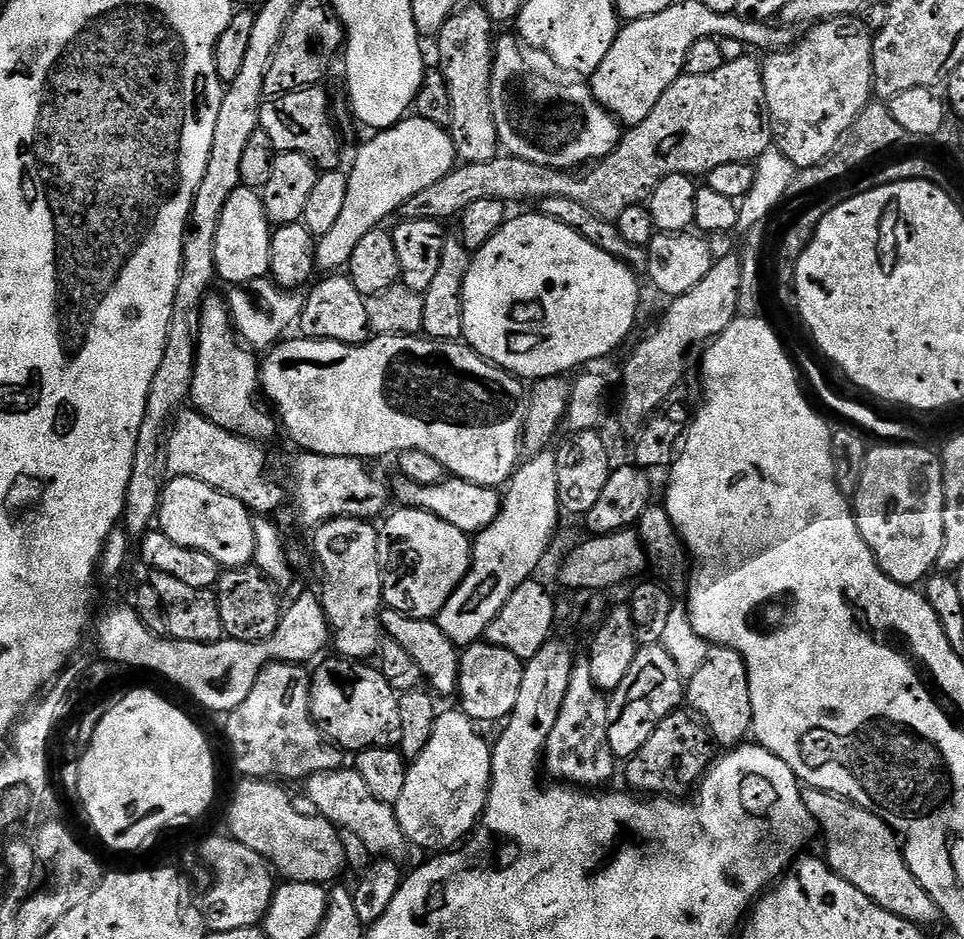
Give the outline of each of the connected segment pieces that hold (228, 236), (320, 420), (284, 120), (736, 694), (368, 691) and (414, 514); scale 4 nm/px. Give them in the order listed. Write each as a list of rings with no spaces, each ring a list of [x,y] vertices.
[[[236,188],[234,194],[230,194],[230,202],[226,202],[226,210],[222,210],[222,222],[214,242],[217,277],[224,279],[228,286],[243,286],[251,280],[265,279],[269,275],[272,233],[261,193],[254,188]]]
[[[423,334],[376,336],[366,344],[295,339],[277,343],[265,355],[269,356],[262,360],[260,382],[297,449],[361,458],[421,452],[438,458],[445,473],[478,486],[499,489],[511,480],[522,460],[526,411],[525,385],[511,372],[491,364],[460,340],[430,340]]]
[[[324,86],[299,88],[265,99],[260,108],[259,131],[270,138],[277,153],[293,152],[310,158],[317,173],[335,172],[341,167],[344,148],[340,145],[340,132],[332,121],[332,100]]]
[[[727,646],[709,647],[706,660],[698,672],[686,680],[686,704],[707,725],[712,739],[721,749],[731,750],[749,739],[752,732],[752,707],[750,706],[750,678],[742,654]]]
[[[321,659],[310,679],[312,720],[333,744],[355,754],[364,748],[394,748],[402,738],[398,719],[399,695],[386,682],[379,667],[359,660]]]
[[[403,506],[395,510],[397,512],[392,517],[389,515],[383,521],[385,524],[381,523],[378,528],[378,562],[384,587],[384,604],[391,611],[401,612],[410,618],[430,620],[440,613],[442,606],[446,606],[450,594],[454,594],[456,587],[466,578],[468,567],[472,564],[473,541],[469,533],[458,530],[458,526],[450,526],[450,522],[442,522],[442,518],[426,510]]]

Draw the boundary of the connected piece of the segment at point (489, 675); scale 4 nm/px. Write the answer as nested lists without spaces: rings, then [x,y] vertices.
[[[487,642],[467,645],[460,652],[459,707],[474,722],[492,724],[495,720],[507,721],[514,706],[518,706],[518,690],[522,690],[524,664],[510,650]]]

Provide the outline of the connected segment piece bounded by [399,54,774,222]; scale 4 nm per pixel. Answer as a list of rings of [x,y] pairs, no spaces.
[[[745,54],[737,60],[725,62],[714,74],[698,74],[697,76],[681,75],[670,86],[649,117],[641,124],[629,127],[621,135],[616,149],[603,160],[593,163],[587,170],[577,174],[572,170],[547,168],[534,162],[526,162],[517,156],[501,154],[490,162],[474,162],[473,164],[457,163],[451,172],[446,173],[438,182],[426,186],[426,190],[414,194],[404,203],[399,215],[404,220],[439,220],[459,217],[460,213],[473,202],[487,200],[549,200],[550,198],[570,198],[570,202],[579,202],[586,206],[598,218],[615,222],[618,214],[635,204],[644,204],[652,195],[658,182],[670,174],[682,174],[693,178],[704,178],[714,166],[726,166],[726,162],[754,162],[767,148],[773,147],[772,118],[768,115],[766,102],[766,86],[762,82],[762,64],[752,54]]]

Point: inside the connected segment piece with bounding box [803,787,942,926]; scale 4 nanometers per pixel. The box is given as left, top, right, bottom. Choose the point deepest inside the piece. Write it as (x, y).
(863, 848)

